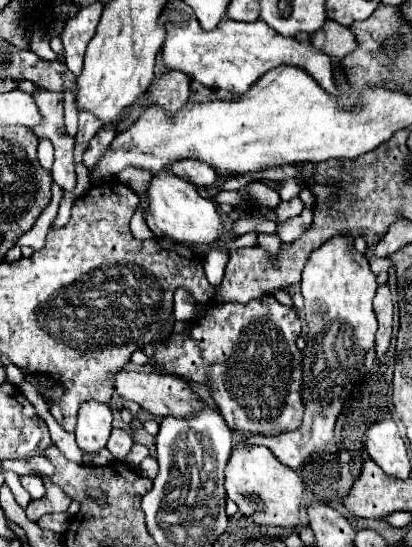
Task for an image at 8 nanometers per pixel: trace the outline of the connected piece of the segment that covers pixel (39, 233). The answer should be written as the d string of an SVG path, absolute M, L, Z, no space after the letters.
M53 182L51 194L52 199L50 205L48 205L48 207L44 209L44 213L38 217L36 225L32 227L32 231L26 233L26 235L22 235L22 239L18 239L18 245L20 245L20 243L30 243L30 247L32 247L32 249L38 249L38 251L44 247L44 243L46 243L46 233L48 233L48 229L50 229L50 225L52 225L52 221L54 221L54 217L56 217L56 213L58 213L58 205L60 205L60 199L62 199L64 191Z

